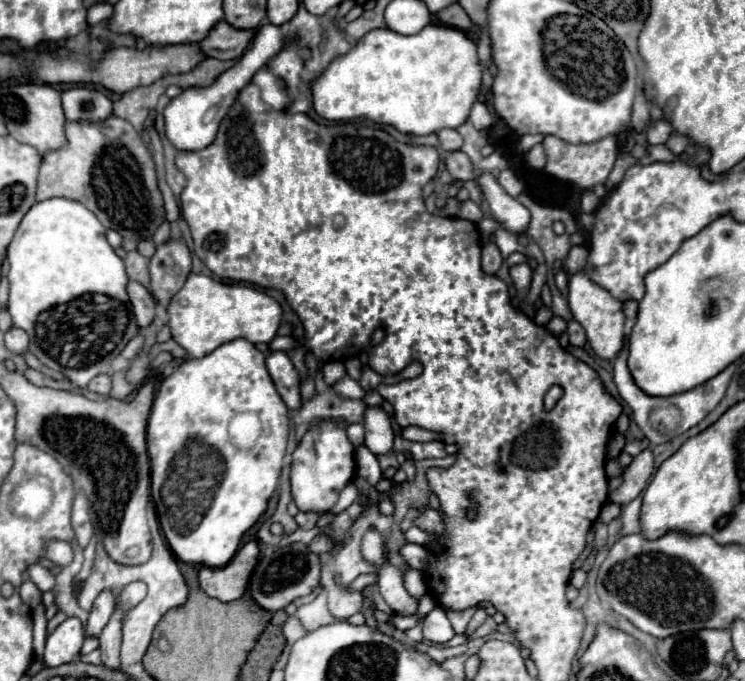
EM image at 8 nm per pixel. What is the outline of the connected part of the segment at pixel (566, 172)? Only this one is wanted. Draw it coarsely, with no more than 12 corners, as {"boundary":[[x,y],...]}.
{"boundary":[[617,136],[569,144],[543,140],[545,170],[581,190],[603,184],[619,156]]}

